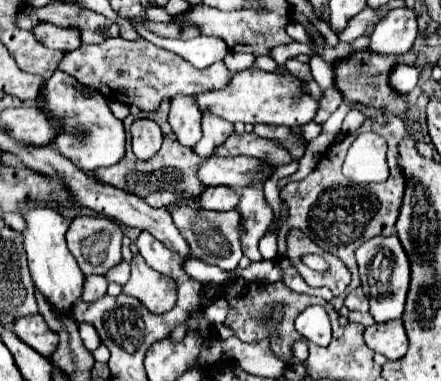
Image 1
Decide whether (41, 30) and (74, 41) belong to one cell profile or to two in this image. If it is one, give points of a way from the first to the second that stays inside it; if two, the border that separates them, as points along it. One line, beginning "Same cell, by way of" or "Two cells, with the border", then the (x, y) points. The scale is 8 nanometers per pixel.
Same cell, by way of (58, 35)

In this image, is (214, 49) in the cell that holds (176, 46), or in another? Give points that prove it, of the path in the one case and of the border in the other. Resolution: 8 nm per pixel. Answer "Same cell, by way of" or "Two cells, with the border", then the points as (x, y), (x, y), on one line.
Same cell, by way of (195, 49)

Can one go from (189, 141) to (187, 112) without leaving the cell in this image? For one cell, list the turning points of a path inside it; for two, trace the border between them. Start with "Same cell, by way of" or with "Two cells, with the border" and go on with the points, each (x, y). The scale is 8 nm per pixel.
Same cell, by way of (186, 127)

